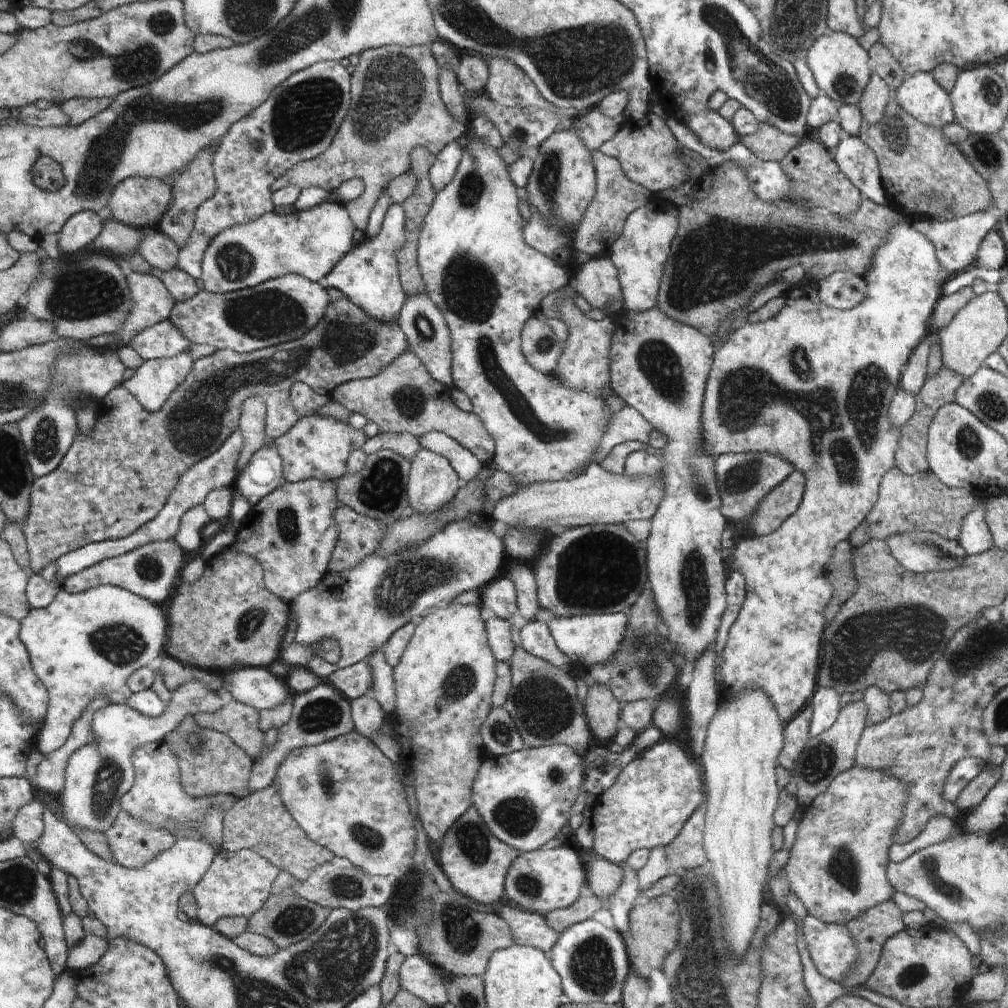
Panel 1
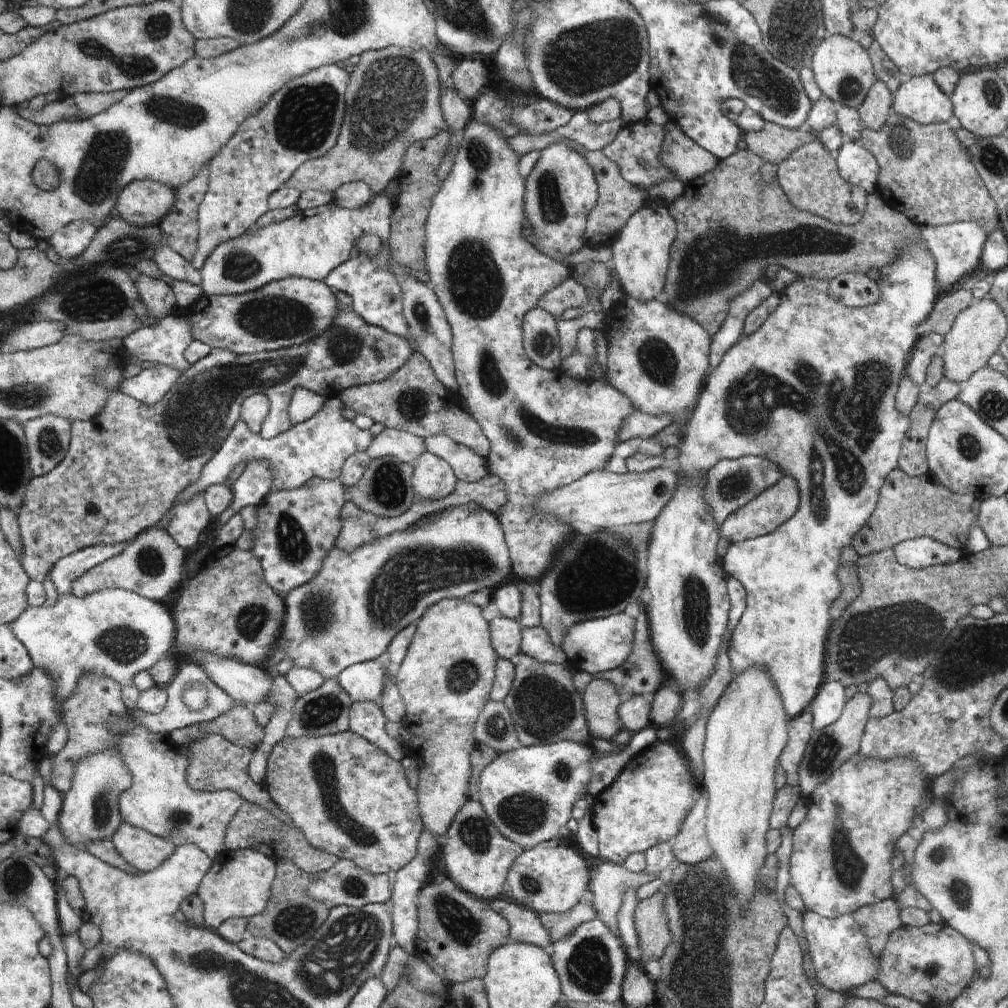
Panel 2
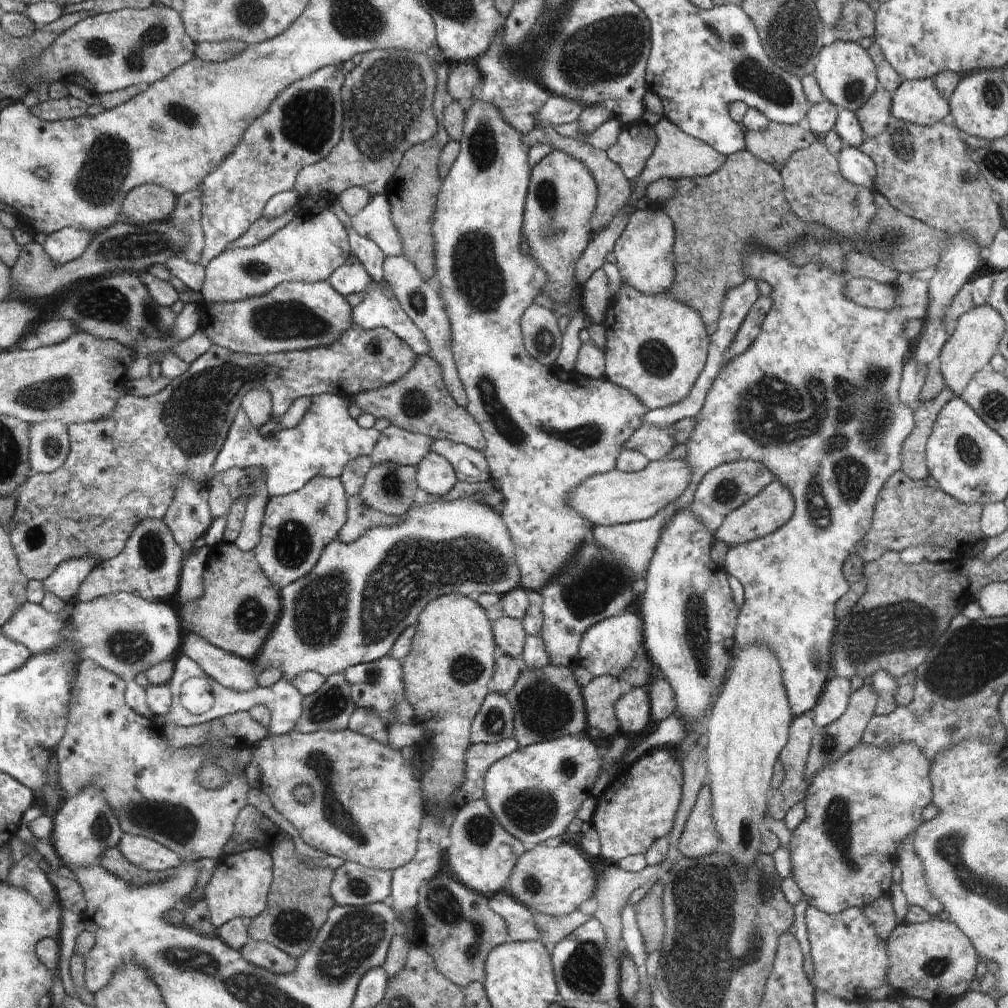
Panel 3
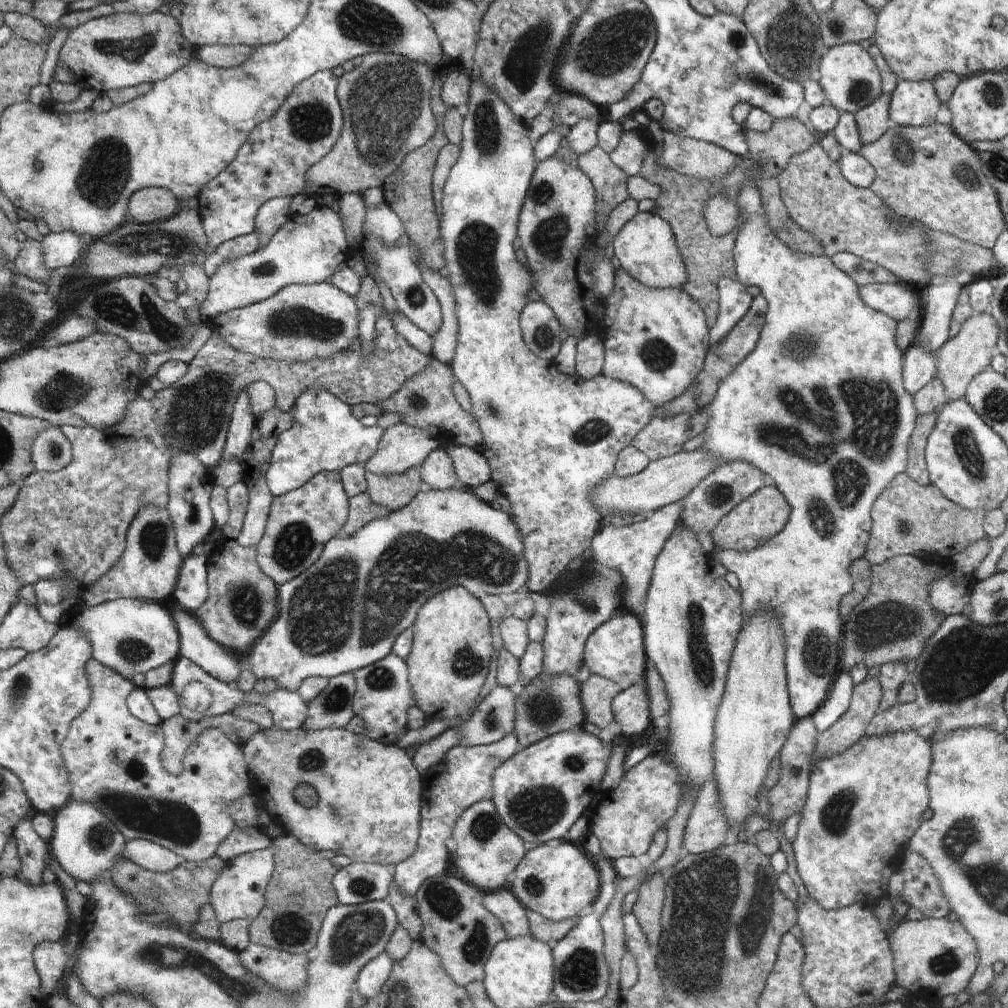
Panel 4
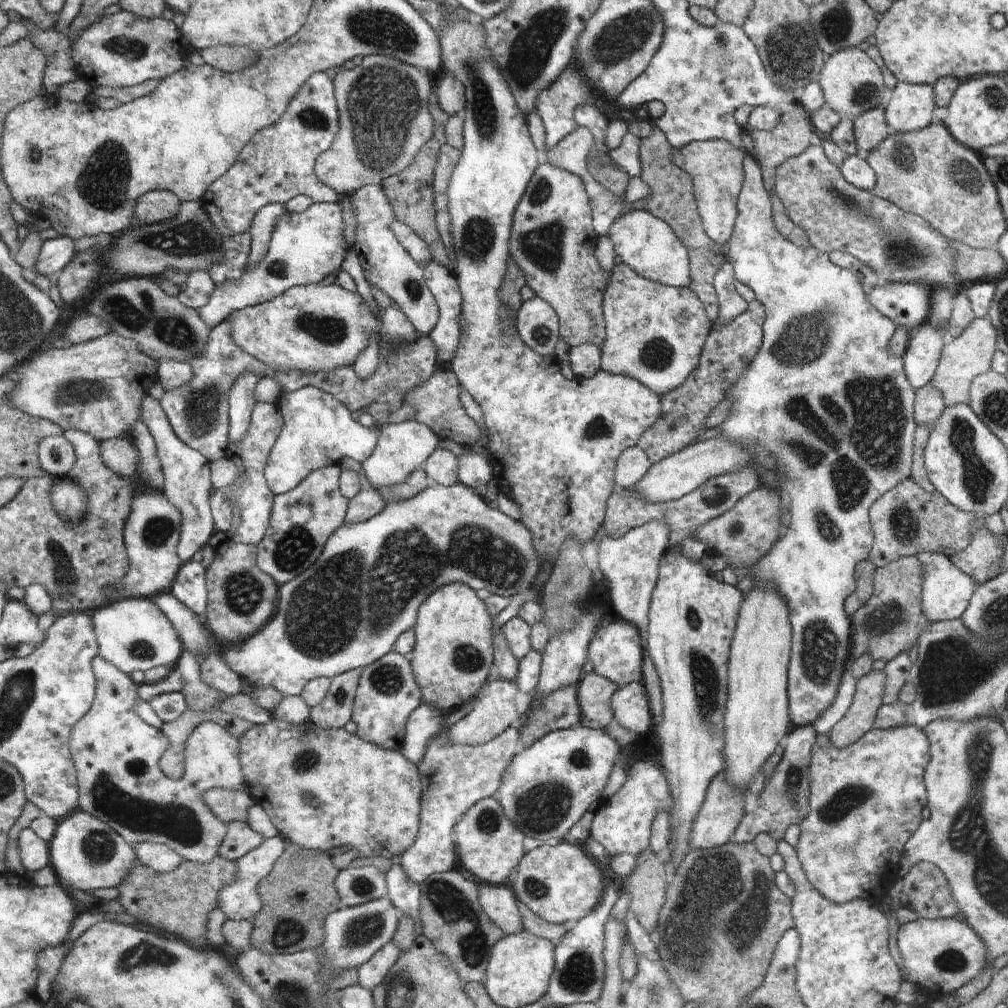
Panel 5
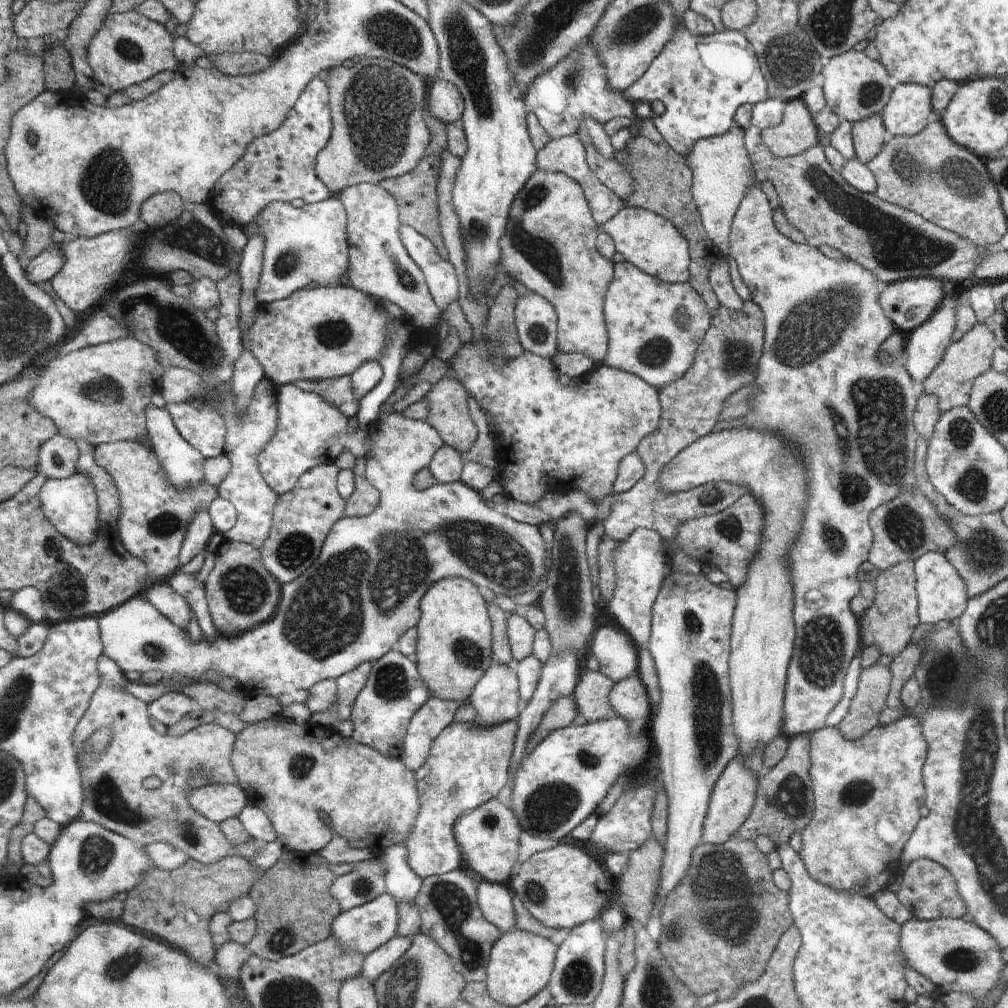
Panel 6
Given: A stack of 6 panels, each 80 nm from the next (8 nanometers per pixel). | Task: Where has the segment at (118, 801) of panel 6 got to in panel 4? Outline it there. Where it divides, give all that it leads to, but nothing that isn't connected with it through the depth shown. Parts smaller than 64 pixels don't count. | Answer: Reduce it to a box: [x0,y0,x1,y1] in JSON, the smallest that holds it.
[61,658,256,861]

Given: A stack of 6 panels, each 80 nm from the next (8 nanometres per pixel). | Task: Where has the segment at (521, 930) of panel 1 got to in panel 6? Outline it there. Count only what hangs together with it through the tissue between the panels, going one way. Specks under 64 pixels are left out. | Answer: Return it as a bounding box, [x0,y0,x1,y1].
[475,880,515,933]

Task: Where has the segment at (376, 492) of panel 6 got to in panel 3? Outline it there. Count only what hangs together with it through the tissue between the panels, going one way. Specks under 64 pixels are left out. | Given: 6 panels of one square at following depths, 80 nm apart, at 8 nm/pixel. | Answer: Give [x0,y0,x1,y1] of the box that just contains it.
[335,495,402,544]

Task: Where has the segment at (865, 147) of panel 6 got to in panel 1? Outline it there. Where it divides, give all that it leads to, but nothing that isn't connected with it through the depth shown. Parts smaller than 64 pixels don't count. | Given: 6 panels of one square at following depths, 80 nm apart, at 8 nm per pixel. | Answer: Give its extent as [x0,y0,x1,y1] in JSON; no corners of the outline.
[857,71,892,125]

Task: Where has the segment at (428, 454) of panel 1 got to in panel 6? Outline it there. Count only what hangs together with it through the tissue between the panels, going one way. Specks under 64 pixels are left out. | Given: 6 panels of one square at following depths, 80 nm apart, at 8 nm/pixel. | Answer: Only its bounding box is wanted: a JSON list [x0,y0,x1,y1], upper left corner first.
[426,444,463,483]

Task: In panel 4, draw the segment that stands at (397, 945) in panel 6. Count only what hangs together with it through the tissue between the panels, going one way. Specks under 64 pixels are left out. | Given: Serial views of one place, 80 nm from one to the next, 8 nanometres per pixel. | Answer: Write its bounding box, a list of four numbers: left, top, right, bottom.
[354,951,393,1000]

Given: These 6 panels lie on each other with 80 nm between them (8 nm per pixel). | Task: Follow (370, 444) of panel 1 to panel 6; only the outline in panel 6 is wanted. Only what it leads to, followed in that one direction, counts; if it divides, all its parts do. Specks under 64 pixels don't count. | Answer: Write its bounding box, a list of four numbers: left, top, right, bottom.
[96,411,549,708]

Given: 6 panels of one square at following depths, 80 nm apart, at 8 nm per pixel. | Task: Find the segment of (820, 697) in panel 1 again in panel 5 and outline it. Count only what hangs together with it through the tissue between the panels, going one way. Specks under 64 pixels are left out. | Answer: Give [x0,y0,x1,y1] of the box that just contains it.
[813,670,857,733]

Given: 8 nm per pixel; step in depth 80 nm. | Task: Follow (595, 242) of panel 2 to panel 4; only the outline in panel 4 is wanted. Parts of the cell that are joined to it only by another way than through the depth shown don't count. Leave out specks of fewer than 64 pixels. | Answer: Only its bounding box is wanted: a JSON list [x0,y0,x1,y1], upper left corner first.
[577,145,629,228]

